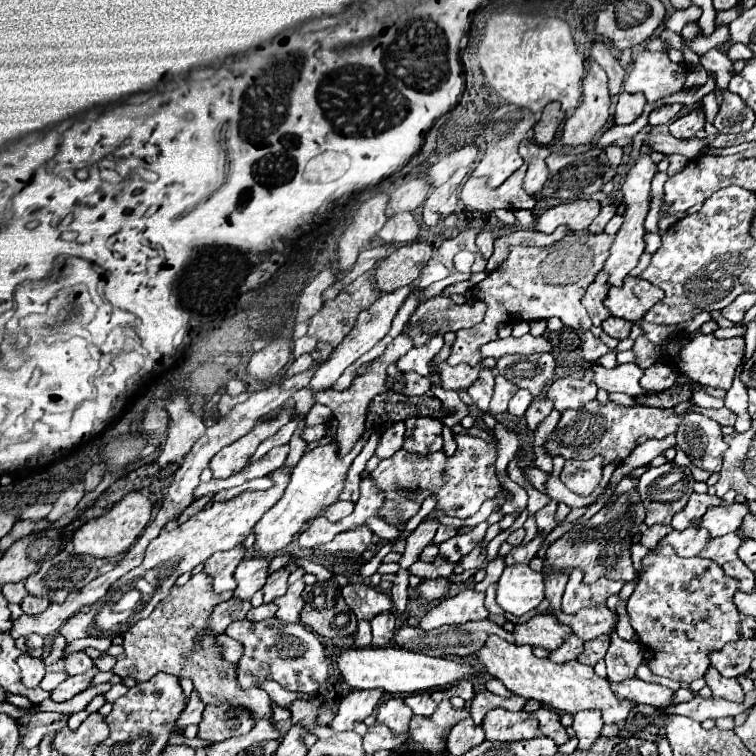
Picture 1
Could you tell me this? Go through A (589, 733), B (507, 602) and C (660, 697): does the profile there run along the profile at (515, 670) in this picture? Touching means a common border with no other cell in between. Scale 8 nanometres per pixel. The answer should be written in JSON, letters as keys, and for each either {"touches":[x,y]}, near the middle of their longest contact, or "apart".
{"A":{"touches":[594,710]},"B":"apart","C":{"touches":[620,697]}}

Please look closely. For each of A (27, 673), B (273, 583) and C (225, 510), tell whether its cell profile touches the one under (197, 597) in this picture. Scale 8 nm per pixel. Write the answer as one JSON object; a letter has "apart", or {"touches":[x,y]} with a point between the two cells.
{"A":"apart","B":"apart","C":{"touches":[165,597]}}

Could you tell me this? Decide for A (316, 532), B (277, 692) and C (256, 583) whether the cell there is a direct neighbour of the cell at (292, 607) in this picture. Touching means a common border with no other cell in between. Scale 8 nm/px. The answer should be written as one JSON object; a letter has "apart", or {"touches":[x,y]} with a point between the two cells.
{"A":"apart","B":"apart","C":"apart"}

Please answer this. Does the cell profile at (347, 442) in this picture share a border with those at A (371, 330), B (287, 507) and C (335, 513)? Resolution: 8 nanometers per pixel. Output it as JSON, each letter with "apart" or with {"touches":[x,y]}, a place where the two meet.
{"A":{"touches":[322,391]},"B":{"touches":[351,447]},"C":"apart"}

